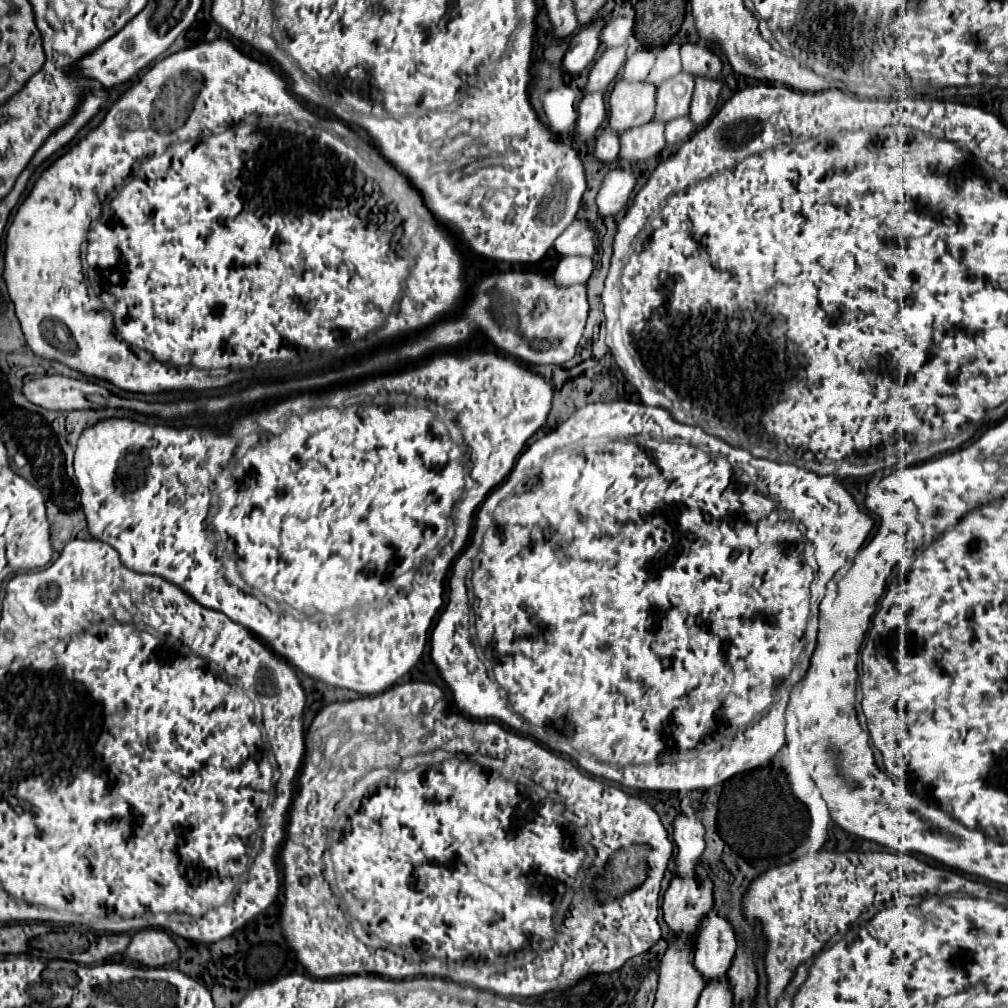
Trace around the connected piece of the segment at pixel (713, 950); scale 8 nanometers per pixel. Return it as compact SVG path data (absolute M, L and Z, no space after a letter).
M711 910L699 926L693 960L693 966L697 972L701 972L705 984L727 976L735 950L737 942L731 924L725 918L719 918L715 910Z

